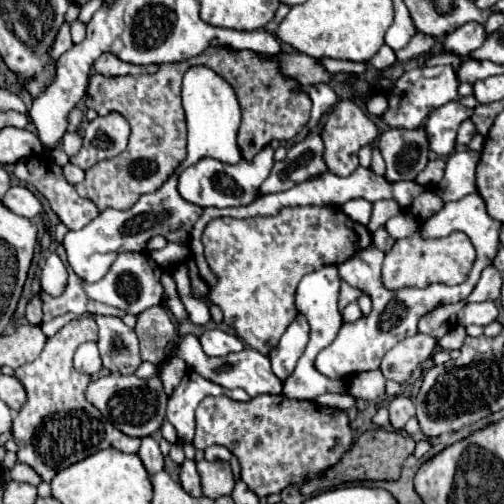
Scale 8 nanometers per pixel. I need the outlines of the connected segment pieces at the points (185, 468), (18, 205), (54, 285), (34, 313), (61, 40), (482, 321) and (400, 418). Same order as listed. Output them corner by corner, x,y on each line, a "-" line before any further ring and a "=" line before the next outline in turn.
184,461
184,465
180,467
180,483
188,495
202,497
202,483
194,461
=
10,187
2,203
22,217
36,217
42,211
42,203
26,187
=
52,251
46,257
46,265
42,267
42,275
40,275
42,289
46,293
50,293
50,295
60,295
64,291
64,287
66,287
66,279
68,279
66,267
60,261
60,257
=
38,295
28,303
28,307
26,307
26,317
28,317
28,321
30,321
32,325
40,325
40,321
42,321
42,305
40,305
=
64,23
64,25
60,27
56,39
54,39
54,45
50,47
50,63
56,63
58,57
60,57
64,51
68,51
72,45
74,45
74,43
72,43
72,39
70,39
70,25
=
484,301
484,303
466,303
466,307
460,311
460,325
488,325
492,321
496,321
498,317
498,309
492,301
=
396,395
390,405
388,405
388,411
390,411
390,423
396,431
400,431
404,427
404,423
414,417
414,403
404,397
404,395

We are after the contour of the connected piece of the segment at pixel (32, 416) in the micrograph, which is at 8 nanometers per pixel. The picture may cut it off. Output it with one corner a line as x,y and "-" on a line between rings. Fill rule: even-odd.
92,317
70,321
46,341
36,361
16,369
16,377
28,393
26,405
14,415
12,423
14,441
18,443
18,461
30,465
44,481
50,481
62,467
78,463
100,449
114,447
124,453
136,453
140,449
138,437
128,437
118,431
84,397
84,389
92,379
74,369
72,357
80,343
96,341
96,335
98,327

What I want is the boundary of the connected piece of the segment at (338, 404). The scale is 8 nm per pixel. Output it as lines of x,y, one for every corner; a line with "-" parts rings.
324,393
316,399
316,403
334,409
350,409
356,405
356,397
350,393

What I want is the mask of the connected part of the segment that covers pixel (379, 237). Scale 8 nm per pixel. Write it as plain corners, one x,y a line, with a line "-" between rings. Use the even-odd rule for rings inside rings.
380,227
374,235
372,235
372,243
376,245
376,247
380,247
382,251
388,251
390,247
392,247
392,243
394,243
394,239
386,233
386,229
384,227

